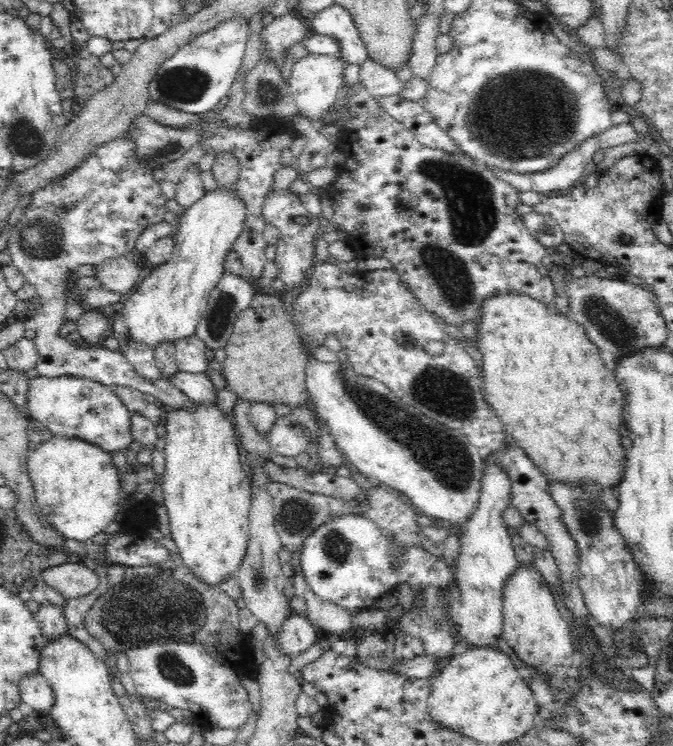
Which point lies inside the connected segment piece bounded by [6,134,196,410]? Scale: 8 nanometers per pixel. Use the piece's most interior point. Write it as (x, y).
(98, 211)

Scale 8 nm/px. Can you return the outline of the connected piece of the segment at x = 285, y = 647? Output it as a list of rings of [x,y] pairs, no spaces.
[[[291,614],[284,620],[282,630],[276,634],[281,652],[293,659],[319,642],[314,625],[306,615]]]

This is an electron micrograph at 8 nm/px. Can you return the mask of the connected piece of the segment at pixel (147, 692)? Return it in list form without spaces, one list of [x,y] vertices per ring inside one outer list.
[[[167,640],[149,641],[140,647],[128,650],[126,654],[129,659],[129,674],[137,694],[154,698],[156,702],[168,704],[172,708],[191,710],[194,713],[203,712],[202,718],[210,720],[210,724],[217,728],[238,730],[248,720],[252,706],[240,676],[232,668],[214,660],[200,644],[176,643]]]

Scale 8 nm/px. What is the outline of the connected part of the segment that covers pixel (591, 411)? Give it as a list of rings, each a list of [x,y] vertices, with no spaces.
[[[498,294],[490,296],[484,300],[482,306],[482,316],[480,322],[476,324],[478,335],[478,350],[482,354],[482,381],[484,385],[484,395],[487,403],[497,412],[499,419],[504,423],[505,431],[513,438],[515,443],[525,450],[528,458],[541,470],[541,473],[550,481],[563,482],[568,486],[582,486],[586,482],[596,482],[602,488],[617,487],[620,484],[620,478],[624,476],[626,451],[620,444],[622,436],[618,432],[622,424],[622,414],[624,410],[624,391],[620,388],[613,370],[608,370],[606,364],[600,358],[600,350],[588,338],[585,328],[574,322],[568,316],[558,313],[553,304],[544,307],[539,300],[534,300],[525,294]]]

